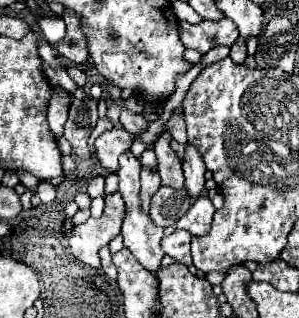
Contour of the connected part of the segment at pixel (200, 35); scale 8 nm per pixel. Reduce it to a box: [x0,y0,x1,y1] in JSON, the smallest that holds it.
[180,19,238,55]

